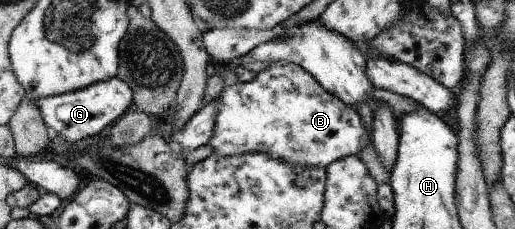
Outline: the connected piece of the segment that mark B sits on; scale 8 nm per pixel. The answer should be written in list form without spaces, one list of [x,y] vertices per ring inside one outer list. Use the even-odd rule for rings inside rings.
[[[269,63],[252,81],[226,86],[218,99],[215,129],[208,141],[213,154],[265,153],[293,167],[326,168],[337,159],[358,155],[372,139],[355,108],[325,91],[295,63]]]

